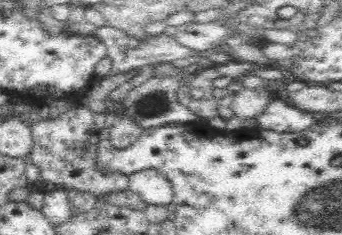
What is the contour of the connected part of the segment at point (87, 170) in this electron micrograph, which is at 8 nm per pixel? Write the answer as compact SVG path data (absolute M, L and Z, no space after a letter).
M88 107L72 108L55 119L32 122L32 150L29 163L40 169L41 178L47 183L62 185L66 190L88 192L97 198L109 192L129 189L129 177L118 173L102 173L95 165L99 129L94 123L93 112Z

